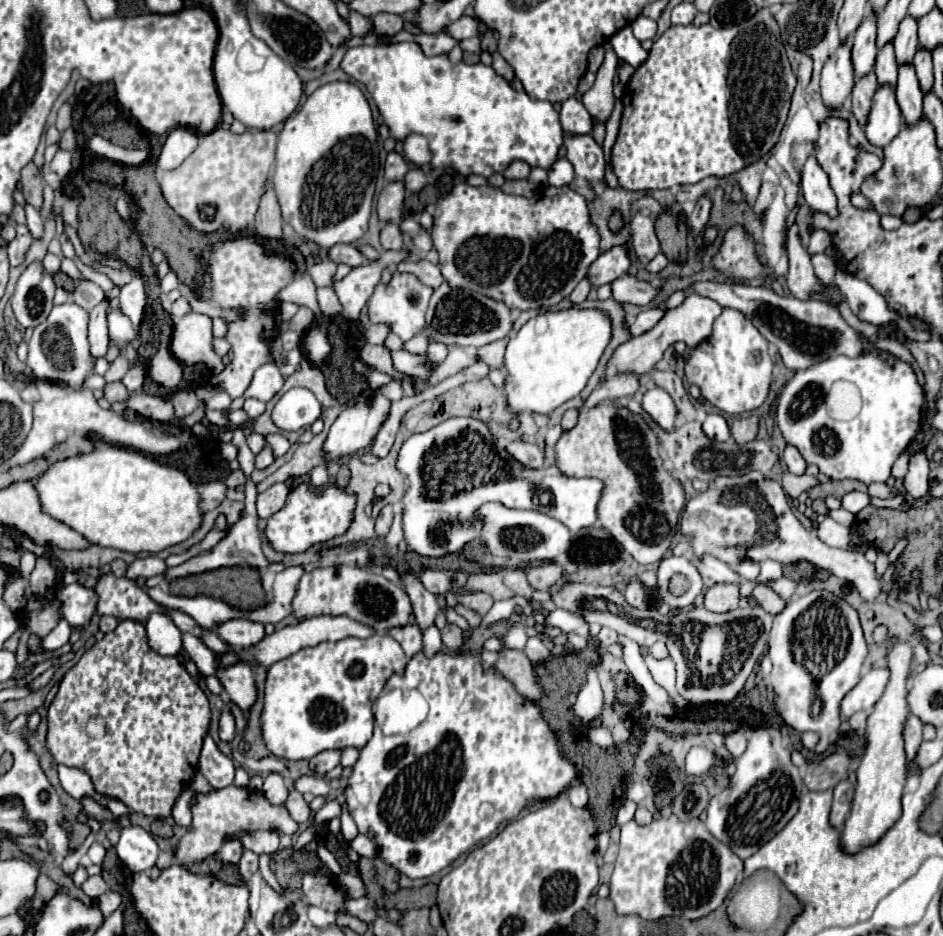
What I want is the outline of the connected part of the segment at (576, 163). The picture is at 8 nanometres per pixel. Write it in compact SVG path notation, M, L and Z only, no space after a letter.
M564 134L564 148L578 176L588 182L602 182L606 160L602 148L590 134Z

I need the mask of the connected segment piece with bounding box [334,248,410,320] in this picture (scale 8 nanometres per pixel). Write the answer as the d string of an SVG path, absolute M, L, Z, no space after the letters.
M408 248L400 250L400 252L382 252L376 260L370 260L358 268L354 268L344 280L334 284L334 290L344 306L344 314L346 318L360 318L362 308L366 306L368 298L372 296L376 284L380 282L380 274L384 268L396 266L400 260L404 260L408 256Z

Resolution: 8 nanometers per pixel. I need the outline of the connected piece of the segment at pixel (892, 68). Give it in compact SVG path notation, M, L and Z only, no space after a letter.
M884 44L884 48L880 48L878 56L876 56L876 64L874 64L874 72L878 76L878 84L896 84L896 74L898 74L898 62L894 56L894 46Z

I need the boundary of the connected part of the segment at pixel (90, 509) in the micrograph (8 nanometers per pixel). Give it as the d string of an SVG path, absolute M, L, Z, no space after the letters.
M101 441L95 442L94 449L88 454L78 454L78 456L72 456L72 458L66 458L66 460L58 460L54 462L42 476L38 476L38 480L34 480L34 488L38 492L38 498L40 498L40 504L42 504L42 510L64 522L66 526L70 526L72 530L80 532L88 542L92 544L98 544L98 546L108 546L108 548L118 548L118 550L124 550L124 552L160 552L168 546L174 546L178 542L184 542L188 536L192 536L192 532L200 526L202 522L202 512L198 510L198 492L196 488L192 486L192 482L188 480L188 476L184 471L167 465L160 464L153 456L147 455L142 452L136 452L136 450L128 450L128 448L120 448L120 446L113 446Z

